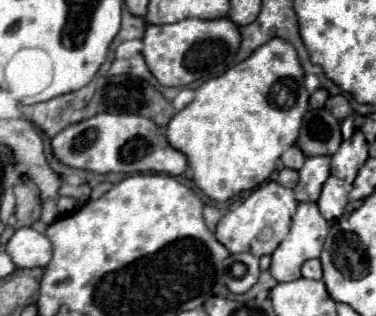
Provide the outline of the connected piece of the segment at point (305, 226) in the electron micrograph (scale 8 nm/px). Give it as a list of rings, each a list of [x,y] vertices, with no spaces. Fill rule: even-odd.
[[[299,203],[297,207],[297,213],[293,215],[293,225],[291,225],[291,231],[289,235],[283,239],[283,243],[277,247],[277,251],[271,255],[271,267],[269,267],[269,273],[277,279],[277,281],[295,281],[301,277],[301,265],[307,261],[307,259],[313,259],[313,257],[319,257],[321,249],[323,249],[323,243],[325,243],[325,235],[329,231],[329,225],[327,221],[321,217],[319,209],[315,203]]]

